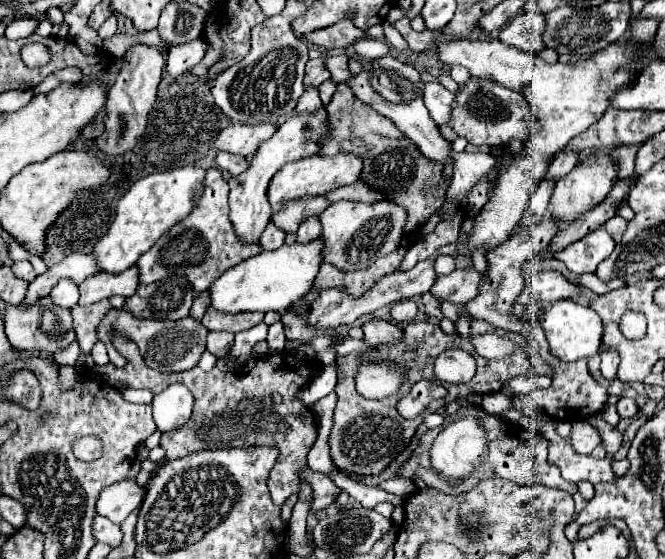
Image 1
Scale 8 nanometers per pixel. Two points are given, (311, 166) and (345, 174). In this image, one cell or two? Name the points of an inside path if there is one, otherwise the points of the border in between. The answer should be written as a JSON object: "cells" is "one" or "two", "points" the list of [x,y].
{"cells":"one","points":[[328,170]]}

